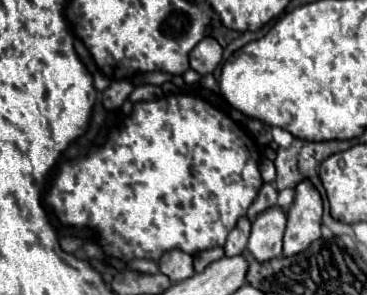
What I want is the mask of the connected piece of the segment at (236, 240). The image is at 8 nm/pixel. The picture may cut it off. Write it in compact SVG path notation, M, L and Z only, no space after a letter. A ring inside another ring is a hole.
M241 217L237 221L237 225L233 227L233 231L227 235L227 243L225 243L225 255L239 255L243 253L243 249L247 247L249 241L249 233L251 233L251 221L247 217Z

